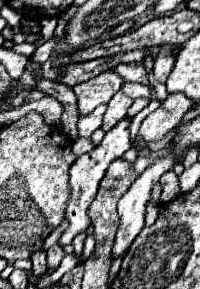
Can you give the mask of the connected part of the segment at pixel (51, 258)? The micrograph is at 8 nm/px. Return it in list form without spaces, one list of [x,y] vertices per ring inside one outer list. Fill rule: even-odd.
[[[56,243],[54,247],[50,247],[50,249],[46,251],[46,255],[48,255],[48,267],[50,267],[50,269],[56,269],[56,267],[60,265],[60,261],[64,259],[64,247],[60,247],[60,245]]]

